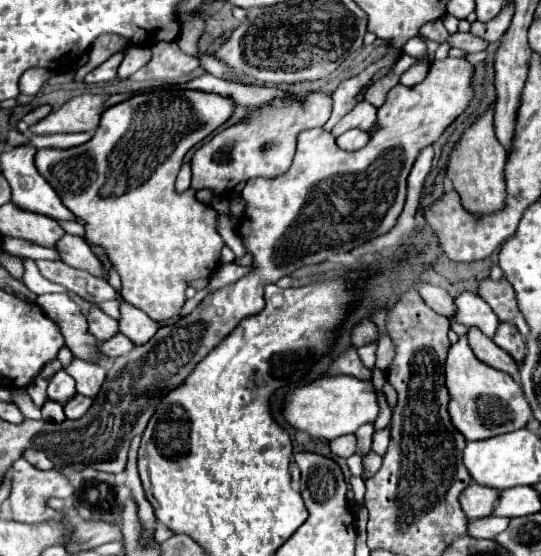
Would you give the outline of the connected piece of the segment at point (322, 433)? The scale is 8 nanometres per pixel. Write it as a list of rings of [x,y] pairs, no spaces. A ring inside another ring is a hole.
[[[323,376],[303,386],[291,388],[285,394],[285,406],[281,414],[289,428],[305,432],[311,438],[333,440],[343,434],[355,434],[361,424],[373,422],[379,414],[379,406],[371,382],[361,382],[353,376]]]

